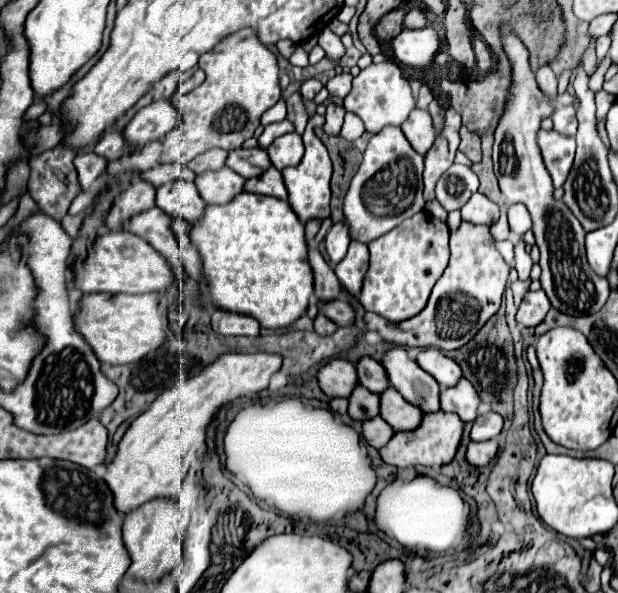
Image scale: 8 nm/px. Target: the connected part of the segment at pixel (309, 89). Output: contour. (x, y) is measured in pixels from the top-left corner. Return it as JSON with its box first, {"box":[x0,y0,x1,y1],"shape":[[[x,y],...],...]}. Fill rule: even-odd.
{"box":[300,78,322,100],"shape":[[[310,78],[310,80],[306,80],[306,82],[300,86],[300,94],[302,94],[304,100],[312,100],[320,90],[322,90],[322,84],[320,84],[320,80],[316,80],[316,78]]]}

